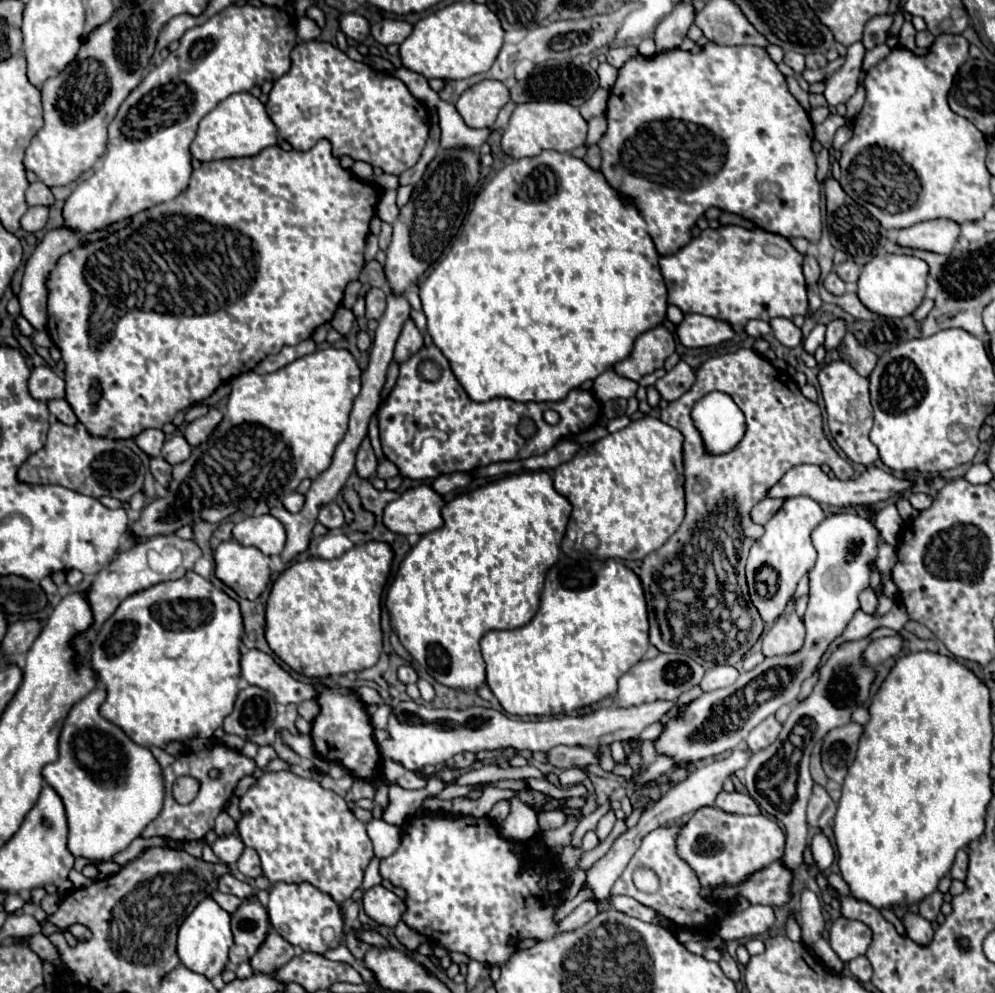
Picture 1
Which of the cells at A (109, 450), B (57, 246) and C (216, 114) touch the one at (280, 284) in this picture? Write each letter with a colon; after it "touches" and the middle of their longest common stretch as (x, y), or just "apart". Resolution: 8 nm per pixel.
A: touches (98, 435)
B: touches (47, 287)
C: touches (239, 156)

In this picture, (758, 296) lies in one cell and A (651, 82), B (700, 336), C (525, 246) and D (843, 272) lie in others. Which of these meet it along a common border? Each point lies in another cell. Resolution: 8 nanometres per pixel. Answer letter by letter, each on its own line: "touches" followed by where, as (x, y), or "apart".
A: touches (772, 232)
B: touches (714, 318)
C: touches (663, 281)
D: apart

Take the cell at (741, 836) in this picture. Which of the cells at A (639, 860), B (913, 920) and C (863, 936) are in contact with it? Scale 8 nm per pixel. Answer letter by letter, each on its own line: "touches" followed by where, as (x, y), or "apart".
A: touches (686, 860)
B: apart
C: apart

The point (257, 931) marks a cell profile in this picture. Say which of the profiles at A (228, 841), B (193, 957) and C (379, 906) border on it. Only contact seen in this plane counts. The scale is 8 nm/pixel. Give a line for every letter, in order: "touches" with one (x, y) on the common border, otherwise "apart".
A: apart
B: touches (230, 928)
C: apart

